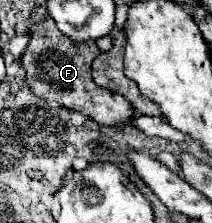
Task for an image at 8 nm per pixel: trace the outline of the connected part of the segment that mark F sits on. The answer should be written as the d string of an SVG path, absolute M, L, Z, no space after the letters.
M46 17L42 23L34 25L28 35L30 35L30 43L20 59L26 71L26 83L32 95L44 101L56 101L68 109L76 109L100 125L126 123L132 117L132 107L122 95L102 89L92 81L90 65L94 57L100 55L100 49L96 47L94 41L72 43L72 39L64 39L56 23L52 23L52 17Z

